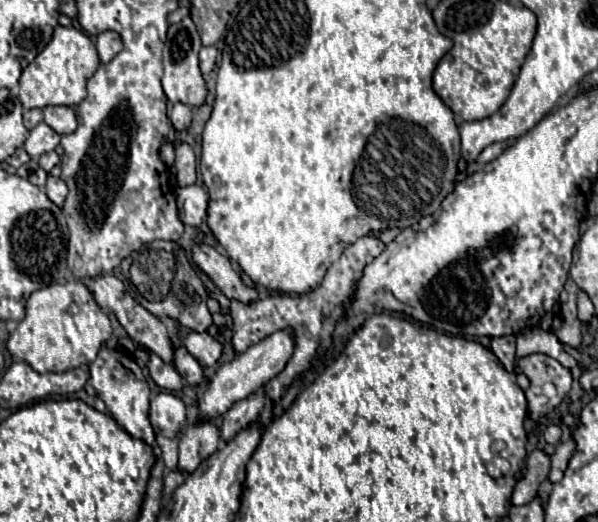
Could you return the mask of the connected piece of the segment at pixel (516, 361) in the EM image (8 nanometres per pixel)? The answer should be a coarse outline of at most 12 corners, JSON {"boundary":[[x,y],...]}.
{"boundary":[[514,335],[490,347],[506,371],[526,375],[532,431],[572,387],[570,369],[556,359],[516,355]]}

